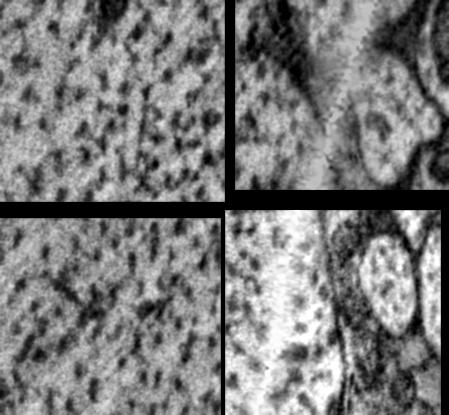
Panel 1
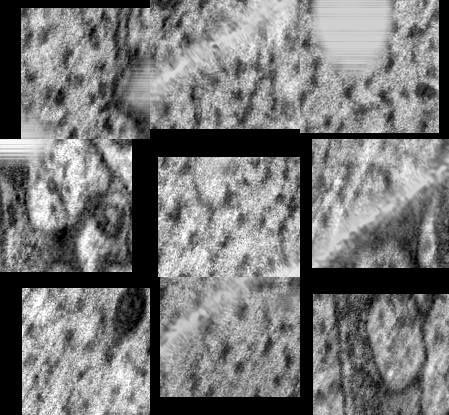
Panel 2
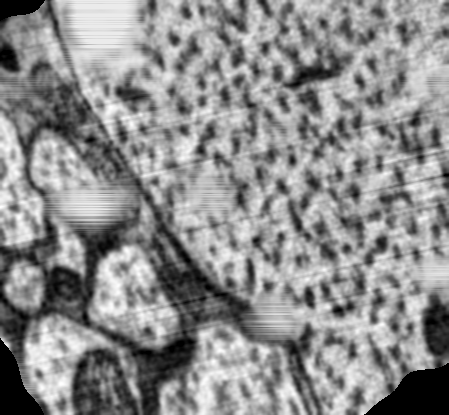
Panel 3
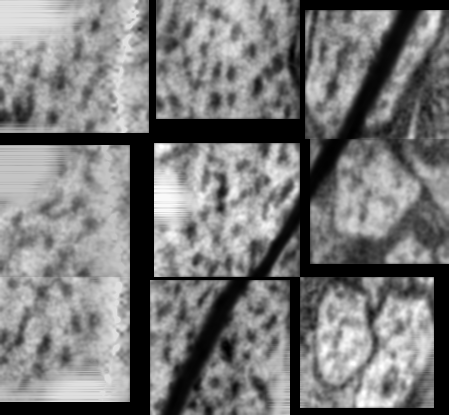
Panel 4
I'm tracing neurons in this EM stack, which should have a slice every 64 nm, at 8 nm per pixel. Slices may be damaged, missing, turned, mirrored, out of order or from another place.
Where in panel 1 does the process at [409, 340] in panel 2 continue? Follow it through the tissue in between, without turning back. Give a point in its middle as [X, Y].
[388, 278]

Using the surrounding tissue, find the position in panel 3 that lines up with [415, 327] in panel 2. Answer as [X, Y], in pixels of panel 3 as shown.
[54, 195]

